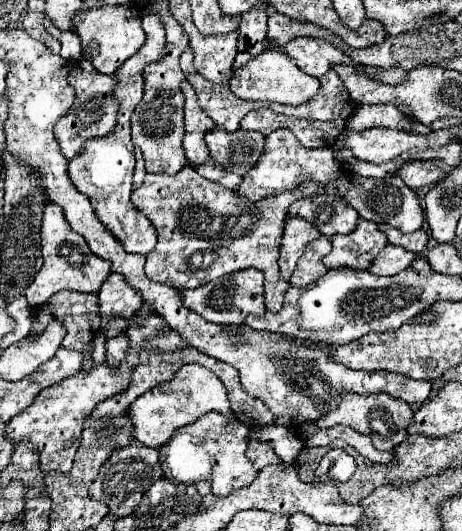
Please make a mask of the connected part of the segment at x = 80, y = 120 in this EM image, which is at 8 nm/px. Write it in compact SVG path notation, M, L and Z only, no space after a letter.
M78 60L78 64L70 66L68 82L76 90L76 98L74 98L74 104L68 110L68 114L56 122L54 136L62 148L62 154L70 160L82 152L82 146L86 140L98 138L98 136L108 136L114 130L118 102L112 98L112 94L114 94L114 86L118 84L118 80L114 76L98 72L88 60Z

